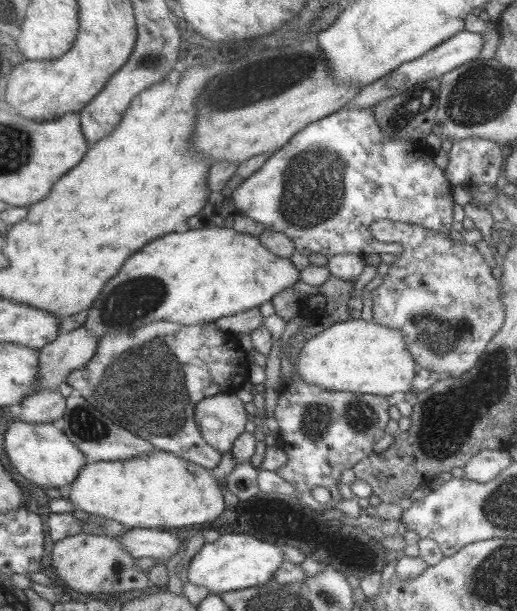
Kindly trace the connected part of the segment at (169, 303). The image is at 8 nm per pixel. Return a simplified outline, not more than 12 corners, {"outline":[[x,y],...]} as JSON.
{"outline":[[233,228],[173,232],[89,309],[101,338],[217,321],[298,281]]}

